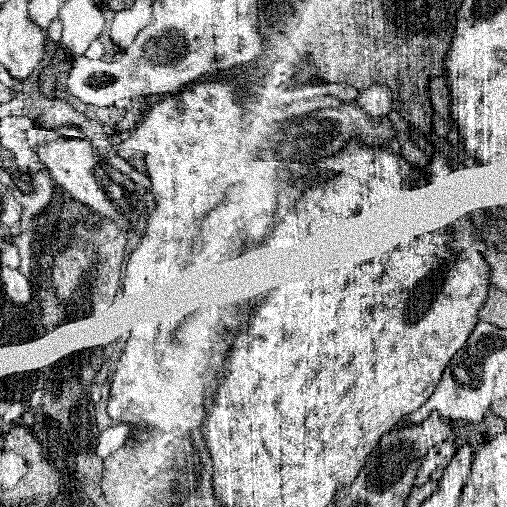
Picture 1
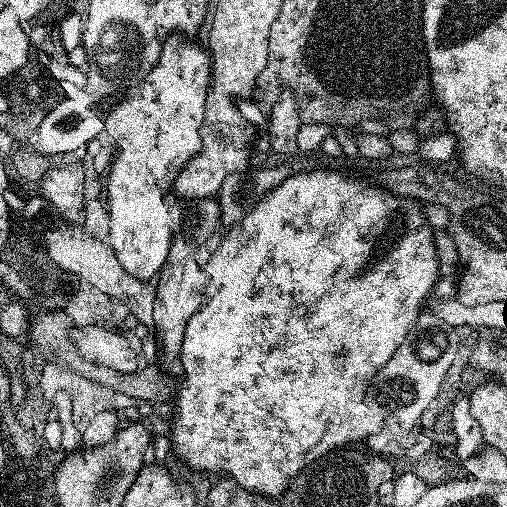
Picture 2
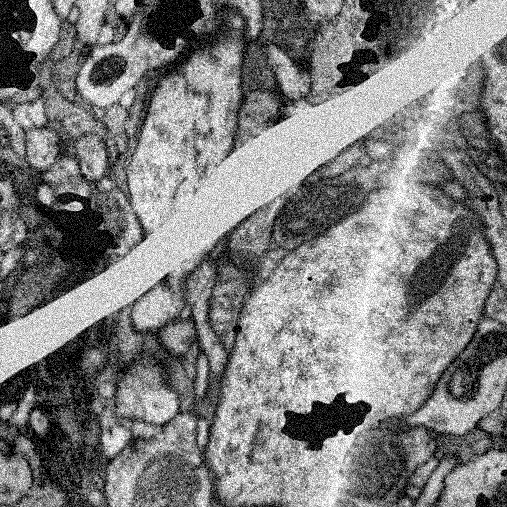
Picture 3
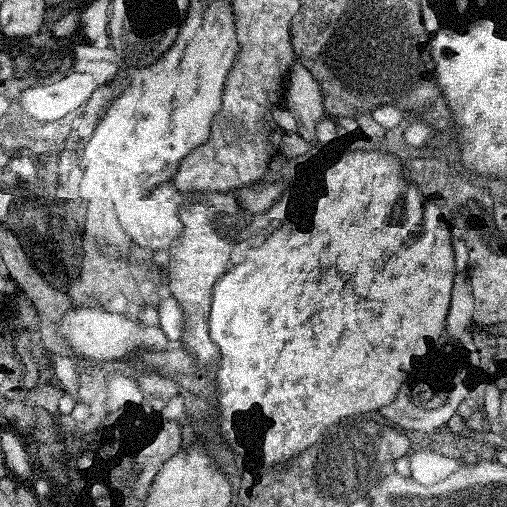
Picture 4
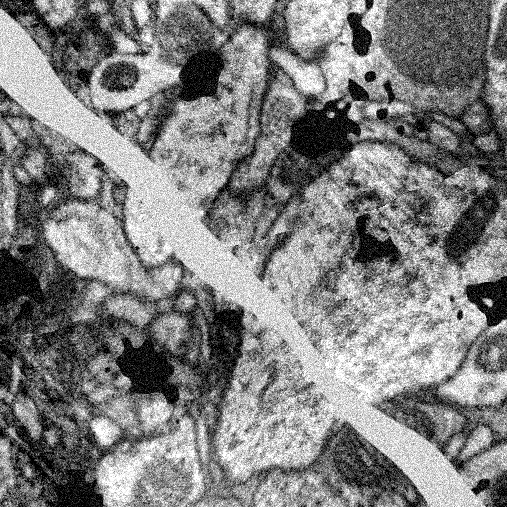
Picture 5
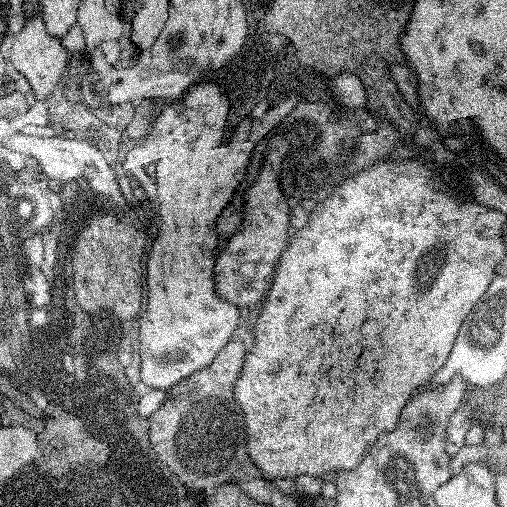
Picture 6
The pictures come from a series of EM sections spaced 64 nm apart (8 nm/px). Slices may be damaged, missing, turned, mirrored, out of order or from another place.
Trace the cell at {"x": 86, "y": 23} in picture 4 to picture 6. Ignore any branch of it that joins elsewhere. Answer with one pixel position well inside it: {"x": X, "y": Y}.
{"x": 147, "y": 25}

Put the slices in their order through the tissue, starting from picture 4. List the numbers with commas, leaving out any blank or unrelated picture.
4, 2, 5, 3, 1, 6

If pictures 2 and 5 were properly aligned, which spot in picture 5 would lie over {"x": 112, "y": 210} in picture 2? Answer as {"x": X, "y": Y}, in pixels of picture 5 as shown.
{"x": 129, "y": 206}

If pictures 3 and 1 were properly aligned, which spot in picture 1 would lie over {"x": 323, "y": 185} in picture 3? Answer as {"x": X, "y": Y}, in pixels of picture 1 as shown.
{"x": 300, "y": 123}

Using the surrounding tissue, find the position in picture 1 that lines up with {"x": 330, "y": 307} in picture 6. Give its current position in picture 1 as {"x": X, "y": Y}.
{"x": 312, "y": 350}

